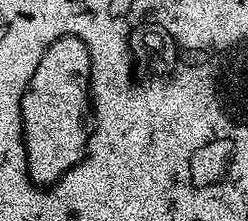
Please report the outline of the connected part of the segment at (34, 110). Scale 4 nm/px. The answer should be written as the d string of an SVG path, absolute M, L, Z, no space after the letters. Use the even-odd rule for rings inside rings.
M34 75L22 97L22 129L28 175L37 185L51 185L60 180L56 167L64 155L64 131L76 131L76 115L90 107L90 83L60 83L60 75Z

